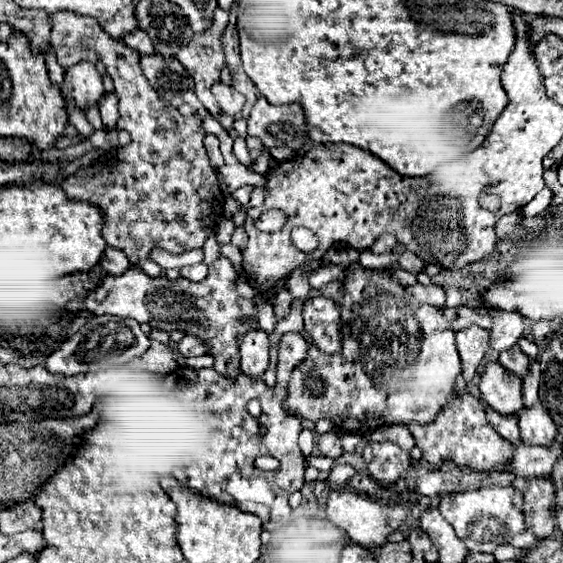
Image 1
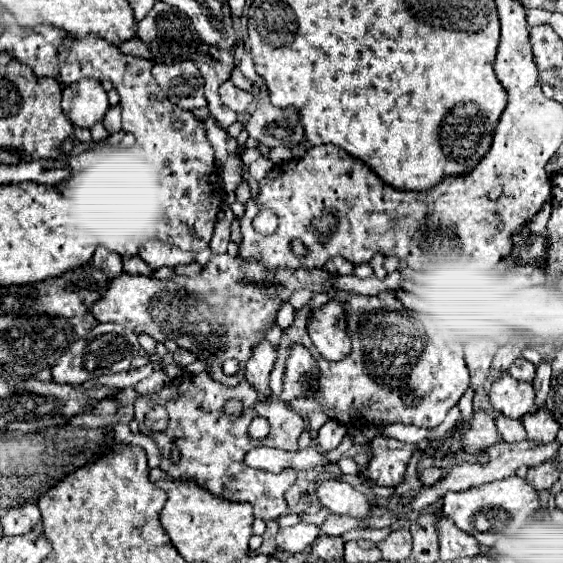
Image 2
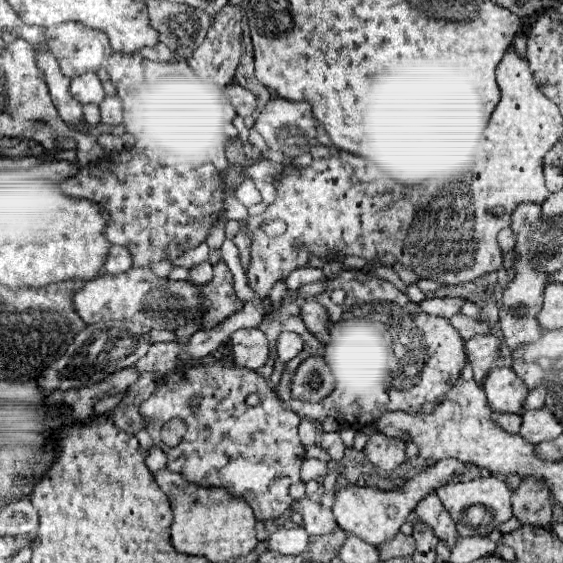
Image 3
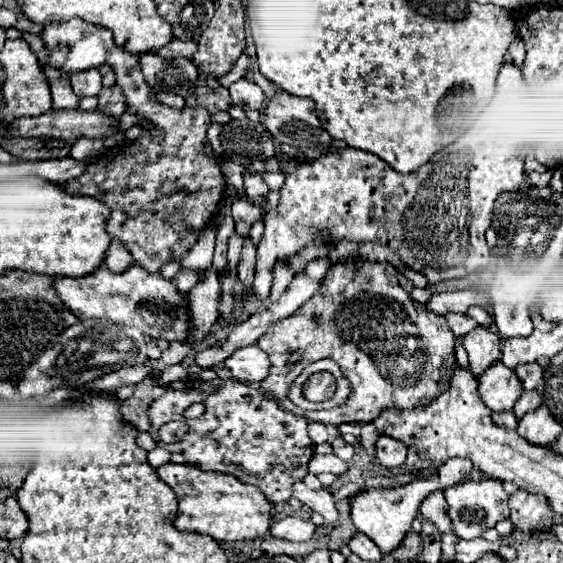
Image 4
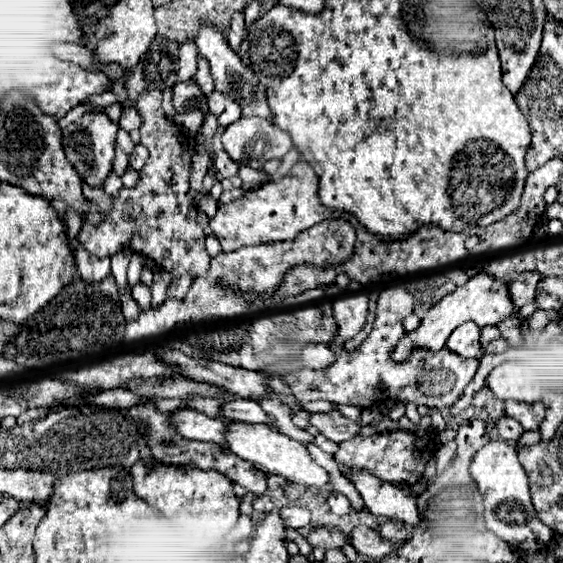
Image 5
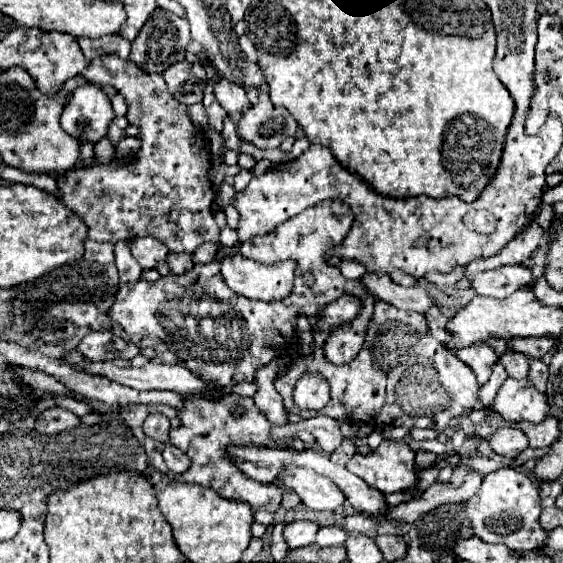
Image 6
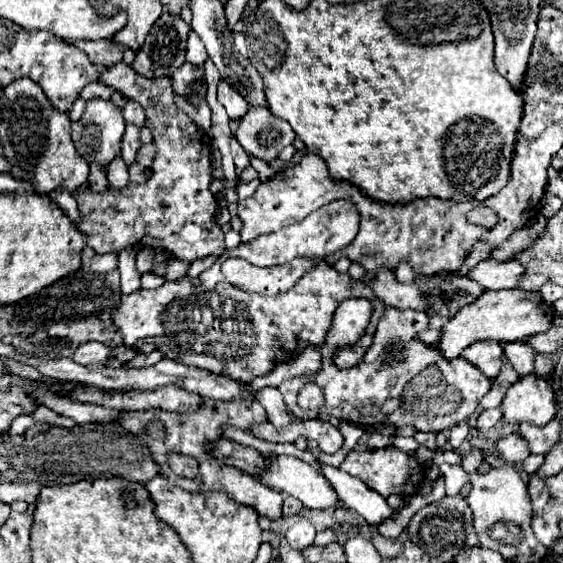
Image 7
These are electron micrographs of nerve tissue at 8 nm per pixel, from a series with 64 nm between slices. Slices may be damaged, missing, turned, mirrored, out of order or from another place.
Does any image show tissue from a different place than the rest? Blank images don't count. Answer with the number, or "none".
none

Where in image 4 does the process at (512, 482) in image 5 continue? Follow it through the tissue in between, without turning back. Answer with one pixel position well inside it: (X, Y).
(473, 507)

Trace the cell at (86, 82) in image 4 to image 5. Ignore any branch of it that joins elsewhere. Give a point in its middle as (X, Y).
(90, 144)

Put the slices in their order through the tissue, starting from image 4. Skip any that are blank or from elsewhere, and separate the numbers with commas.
4, 3, 1, 2, 6, 7, 5

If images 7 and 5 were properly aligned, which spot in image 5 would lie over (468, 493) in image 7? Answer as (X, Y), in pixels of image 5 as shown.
(466, 471)

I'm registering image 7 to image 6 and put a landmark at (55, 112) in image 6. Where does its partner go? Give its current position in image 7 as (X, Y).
(65, 121)

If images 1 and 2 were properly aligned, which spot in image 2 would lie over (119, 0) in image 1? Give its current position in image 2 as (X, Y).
(126, 10)

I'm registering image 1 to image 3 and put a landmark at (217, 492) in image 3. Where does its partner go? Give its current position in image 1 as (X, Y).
(226, 502)

